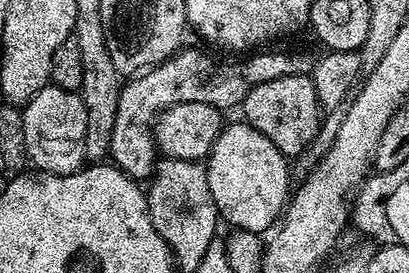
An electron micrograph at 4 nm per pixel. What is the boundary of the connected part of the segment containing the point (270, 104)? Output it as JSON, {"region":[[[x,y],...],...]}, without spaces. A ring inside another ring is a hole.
{"region":[[[286,75],[257,85],[243,98],[242,118],[257,133],[269,137],[282,155],[298,157],[319,136],[321,108],[310,75]],[[320,114],[320,115],[319,115]]]}

